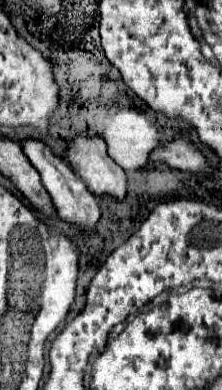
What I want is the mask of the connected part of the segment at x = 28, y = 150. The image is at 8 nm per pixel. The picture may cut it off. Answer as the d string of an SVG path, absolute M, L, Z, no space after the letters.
M33 139L27 141L27 143L23 145L23 151L25 151L25 155L29 157L31 165L39 171L41 181L43 181L43 187L45 187L47 193L51 195L51 201L53 201L59 217L61 217L63 221L67 221L67 223L77 223L77 225L87 227L87 229L95 227L95 223L97 223L99 217L101 217L97 197L85 187L85 183L81 181L81 177L69 167L69 163L63 161L61 157L53 155L51 149L49 149L45 143L41 143L41 141L33 141Z

